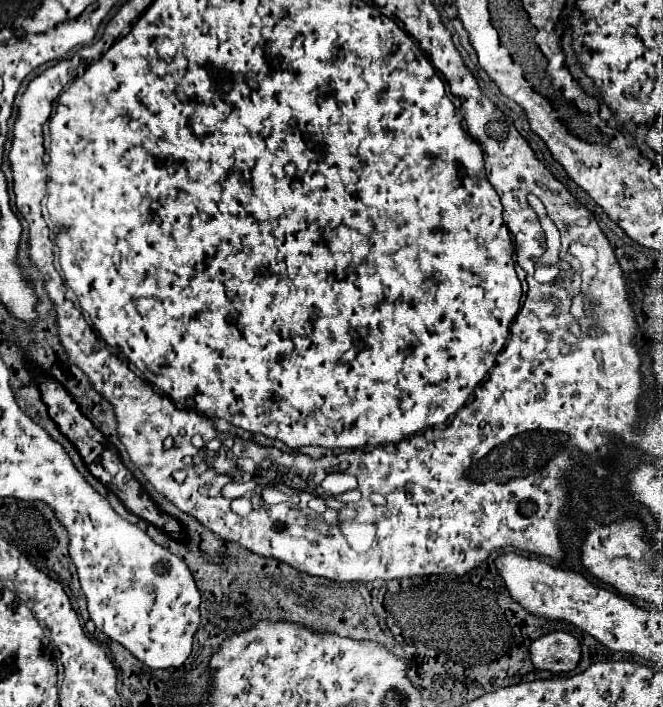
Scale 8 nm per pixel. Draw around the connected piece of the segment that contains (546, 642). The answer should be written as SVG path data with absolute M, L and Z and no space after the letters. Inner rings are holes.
M565 631L539 637L535 643L531 643L529 651L537 669L547 669L553 673L567 673L575 669L581 659L579 641Z

